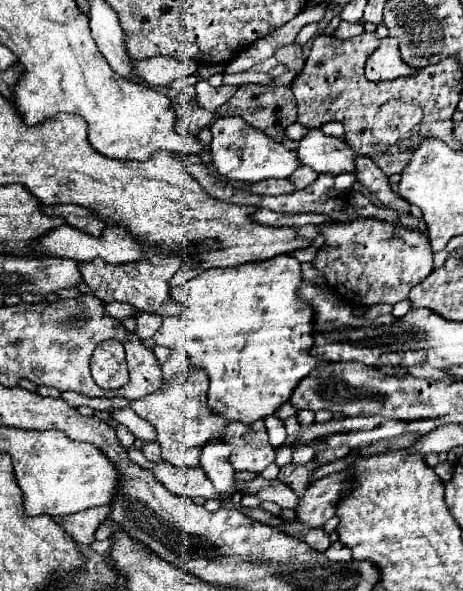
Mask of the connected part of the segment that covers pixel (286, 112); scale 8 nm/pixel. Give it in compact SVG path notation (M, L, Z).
M242 85L232 101L224 103L218 111L218 117L232 117L238 115L242 117L248 125L254 129L266 133L274 141L284 139L284 129L296 121L296 99L290 91L290 87L268 87L268 85Z

